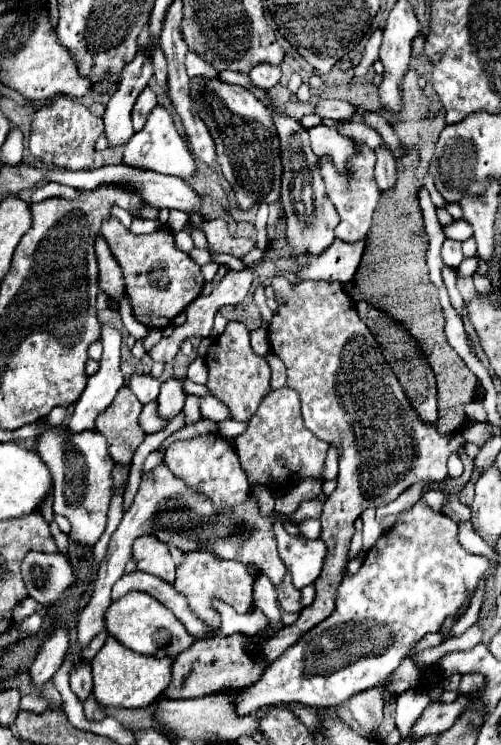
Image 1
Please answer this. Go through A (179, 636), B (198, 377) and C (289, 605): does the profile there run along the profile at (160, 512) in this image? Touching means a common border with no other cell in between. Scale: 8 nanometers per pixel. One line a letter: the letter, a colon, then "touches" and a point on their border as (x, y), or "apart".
A: touches (104, 615)
B: apart
C: touches (282, 580)

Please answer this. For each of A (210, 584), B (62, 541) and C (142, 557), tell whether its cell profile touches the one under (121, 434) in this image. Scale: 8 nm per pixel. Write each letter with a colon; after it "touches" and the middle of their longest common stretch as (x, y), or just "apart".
A: apart
B: apart
C: apart

